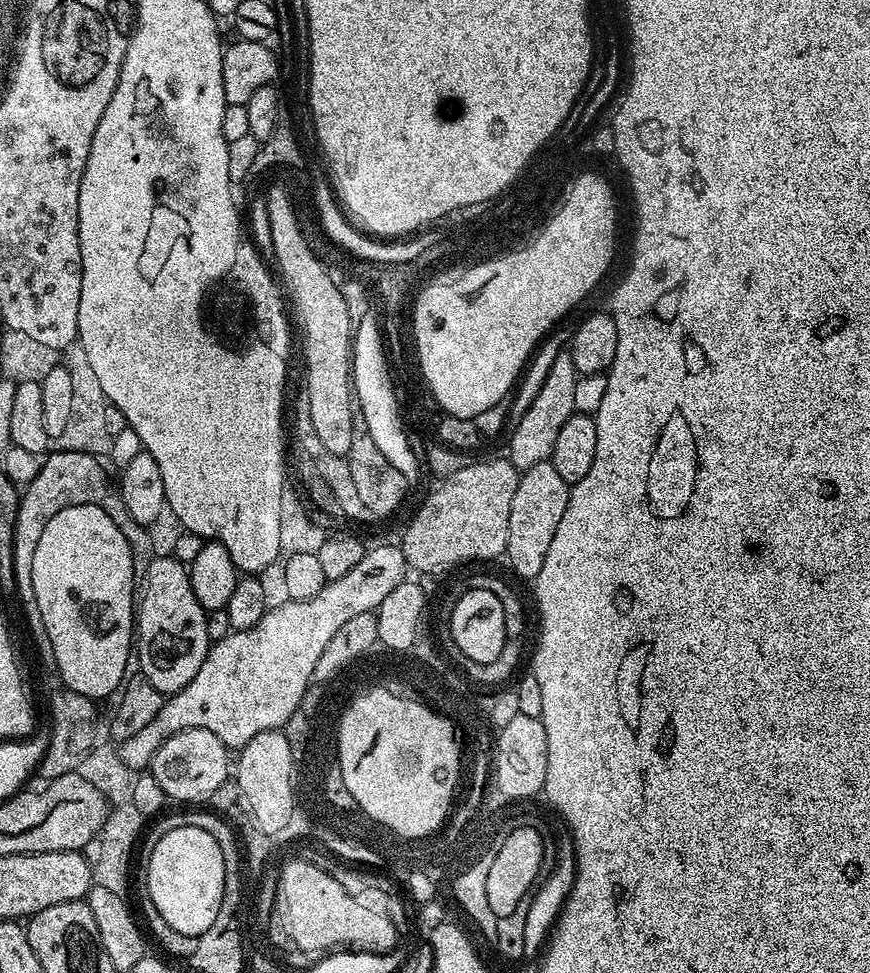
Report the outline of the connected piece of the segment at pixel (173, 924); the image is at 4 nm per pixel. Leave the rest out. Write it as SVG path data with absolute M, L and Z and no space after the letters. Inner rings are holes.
M180 828L178 834L166 837L164 844L152 844L150 852L152 865L148 868L147 899L152 900L154 906L158 906L158 914L162 914L162 918L166 918L166 922L178 934L200 937L205 928L213 925L219 906L222 905L224 871L220 868L220 852L214 851L212 839L196 833L196 828Z

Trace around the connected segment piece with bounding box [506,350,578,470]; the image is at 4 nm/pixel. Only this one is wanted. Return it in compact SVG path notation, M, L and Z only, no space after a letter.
M564 350L549 362L548 373L545 374L540 389L533 394L528 409L521 414L520 421L517 422L516 429L508 440L506 456L518 470L529 468L551 457L554 441L558 438L558 430L562 430L566 418L570 418L576 412L574 382L577 375L571 351Z

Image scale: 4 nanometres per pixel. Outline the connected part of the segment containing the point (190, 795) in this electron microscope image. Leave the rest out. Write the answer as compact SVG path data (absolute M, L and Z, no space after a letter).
M197 728L182 730L176 734L170 734L170 738L166 738L162 744L158 746L158 750L154 754L150 765L150 774L158 782L158 786L162 786L165 797L167 797L169 801L202 800L202 802L204 802L214 794L214 790L216 790L218 786L222 786L224 780L229 779L230 764L228 768L228 756L230 756L228 747L210 730L198 730Z

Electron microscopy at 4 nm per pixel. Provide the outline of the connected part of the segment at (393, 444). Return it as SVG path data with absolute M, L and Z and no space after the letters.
M363 320L364 328L361 329L361 345L363 348L352 347L352 386L354 400L362 406L362 414L366 414L366 426L370 429L378 450L386 454L390 466L395 466L405 476L416 476L415 461L404 444L406 433L405 417L401 415L401 407L395 396L395 388L389 386L385 380L384 364L380 364L380 340L376 340L376 324L372 320Z

